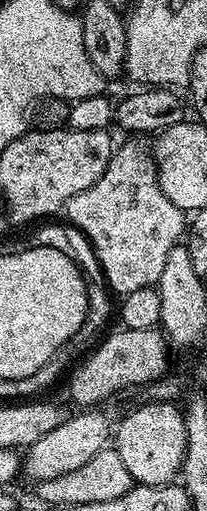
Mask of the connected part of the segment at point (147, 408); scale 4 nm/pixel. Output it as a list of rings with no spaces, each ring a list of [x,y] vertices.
[[[148,402],[129,412],[115,428],[115,447],[127,474],[138,484],[171,484],[178,479],[187,450],[185,413],[173,402]]]

